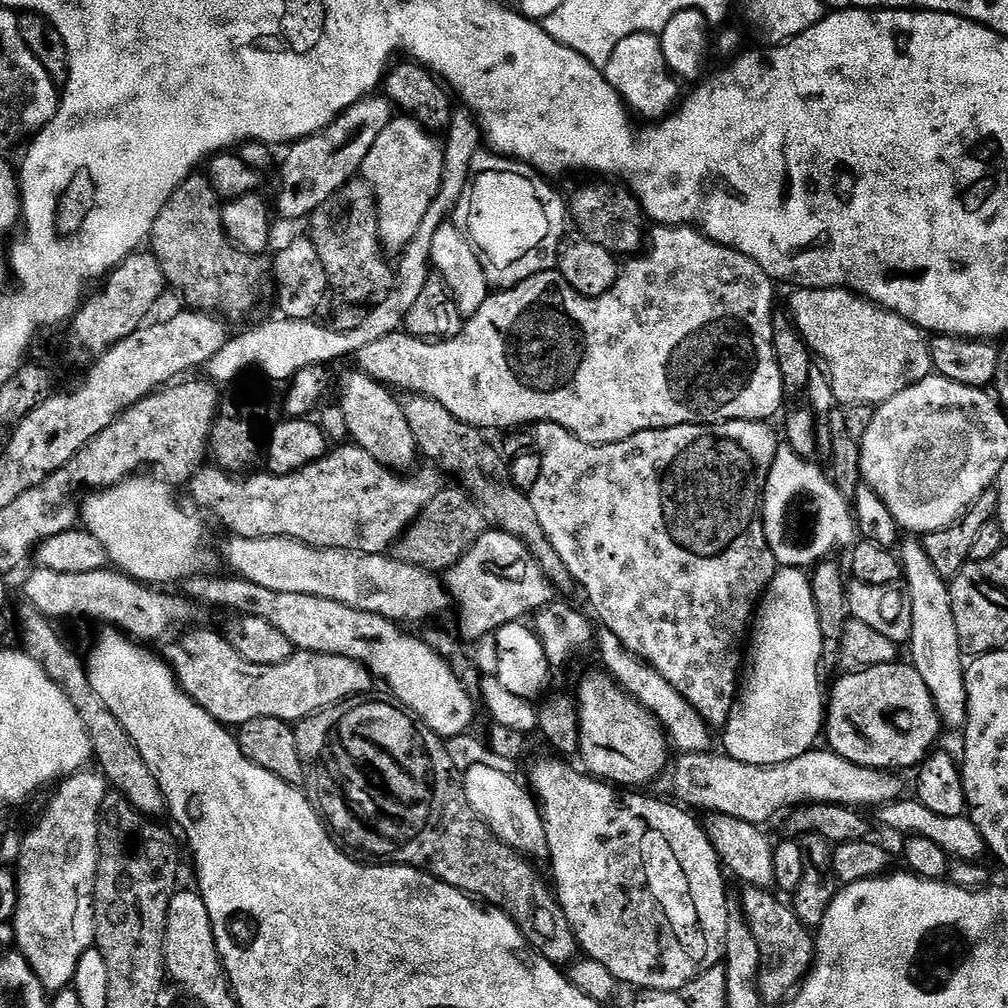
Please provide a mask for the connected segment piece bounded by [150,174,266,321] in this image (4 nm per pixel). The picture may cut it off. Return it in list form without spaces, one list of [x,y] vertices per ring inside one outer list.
[[[200,174],[189,176],[162,206],[152,227],[150,251],[158,258],[158,266],[162,266],[165,285],[171,291],[173,288],[189,309],[219,314],[229,321],[240,320],[260,304],[266,264],[259,255],[241,252],[228,239],[224,213],[216,203],[216,191],[207,179]]]

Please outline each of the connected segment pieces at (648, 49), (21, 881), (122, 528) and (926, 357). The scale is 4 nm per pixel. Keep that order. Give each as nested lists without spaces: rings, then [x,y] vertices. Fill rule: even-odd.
[[[639,32],[630,34],[630,38],[622,38],[622,42],[614,46],[614,54],[610,54],[610,62],[604,64],[602,71],[620,99],[637,117],[640,115],[644,122],[663,120],[677,107],[681,99],[682,91],[680,92],[679,88],[681,85],[677,77],[668,71],[660,37],[651,32]]]
[[[81,770],[59,781],[56,793],[44,812],[44,817],[29,830],[20,844],[20,861],[14,864],[16,874],[16,944],[24,955],[34,974],[55,994],[71,985],[78,958],[93,947],[96,939],[96,919],[92,905],[92,891],[96,885],[96,867],[98,866],[98,814],[102,798],[110,790],[108,781],[99,771]]]
[[[133,474],[112,488],[85,495],[78,508],[83,527],[102,542],[109,561],[119,571],[144,584],[164,586],[170,580],[183,582],[189,576],[201,575],[212,560],[204,549],[201,513],[191,507],[183,508],[171,487],[173,485],[159,475]]]
[[[811,286],[797,287],[797,292],[793,294],[786,305],[787,311],[792,317],[792,323],[795,324],[797,332],[806,343],[808,349],[812,351],[826,365],[828,375],[832,378],[832,389],[834,390],[834,398],[837,405],[846,406],[844,404],[872,404],[871,406],[879,406],[886,403],[890,398],[894,398],[894,394],[898,394],[903,388],[914,386],[918,382],[925,380],[927,376],[933,375],[932,359],[930,358],[930,350],[928,349],[929,337],[920,331],[918,326],[914,326],[906,318],[902,318],[898,314],[894,314],[888,308],[882,308],[878,304],[865,300],[863,296],[856,295],[846,288],[814,288]]]

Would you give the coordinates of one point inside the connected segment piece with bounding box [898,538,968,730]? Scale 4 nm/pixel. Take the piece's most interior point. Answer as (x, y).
(936, 652)

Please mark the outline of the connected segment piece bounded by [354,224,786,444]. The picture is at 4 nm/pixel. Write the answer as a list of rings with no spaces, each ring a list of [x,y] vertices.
[[[675,224],[653,227],[646,240],[646,251],[631,257],[625,264],[628,265],[625,268],[623,265],[619,269],[616,285],[601,296],[578,294],[561,278],[559,271],[539,272],[512,288],[493,291],[486,298],[486,302],[482,302],[482,310],[478,310],[478,314],[467,317],[464,321],[464,329],[451,340],[435,342],[419,340],[416,336],[409,336],[403,330],[394,334],[386,334],[386,338],[381,338],[379,342],[373,342],[370,346],[365,346],[363,350],[356,352],[355,367],[370,378],[374,378],[379,384],[393,390],[401,388],[401,393],[404,394],[419,394],[426,398],[434,398],[434,402],[446,406],[446,410],[450,410],[454,418],[481,430],[489,430],[488,428],[516,430],[521,426],[550,423],[570,430],[570,434],[582,438],[582,442],[613,444],[622,442],[639,432],[673,428],[683,424],[721,424],[727,420],[771,421],[771,416],[786,403],[782,374],[774,358],[773,277],[767,276],[762,266],[746,258],[746,254],[714,242],[695,228]]]

